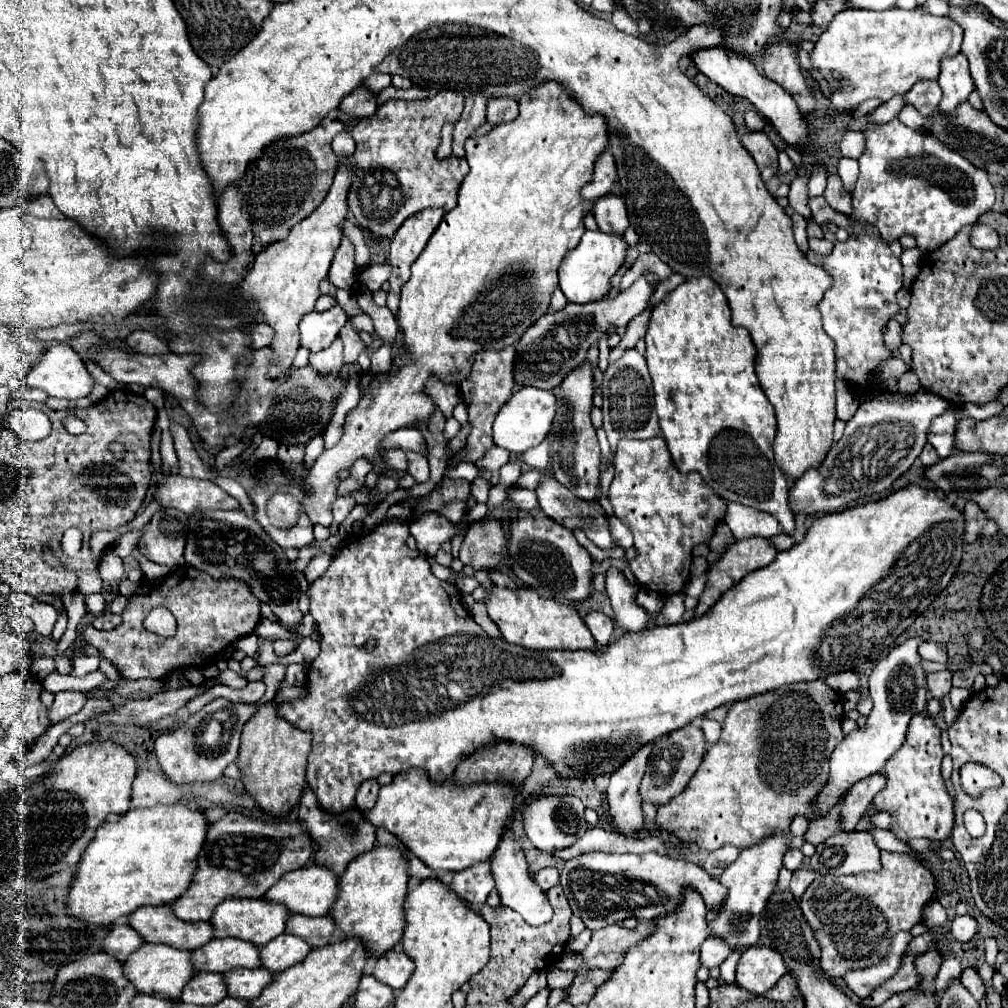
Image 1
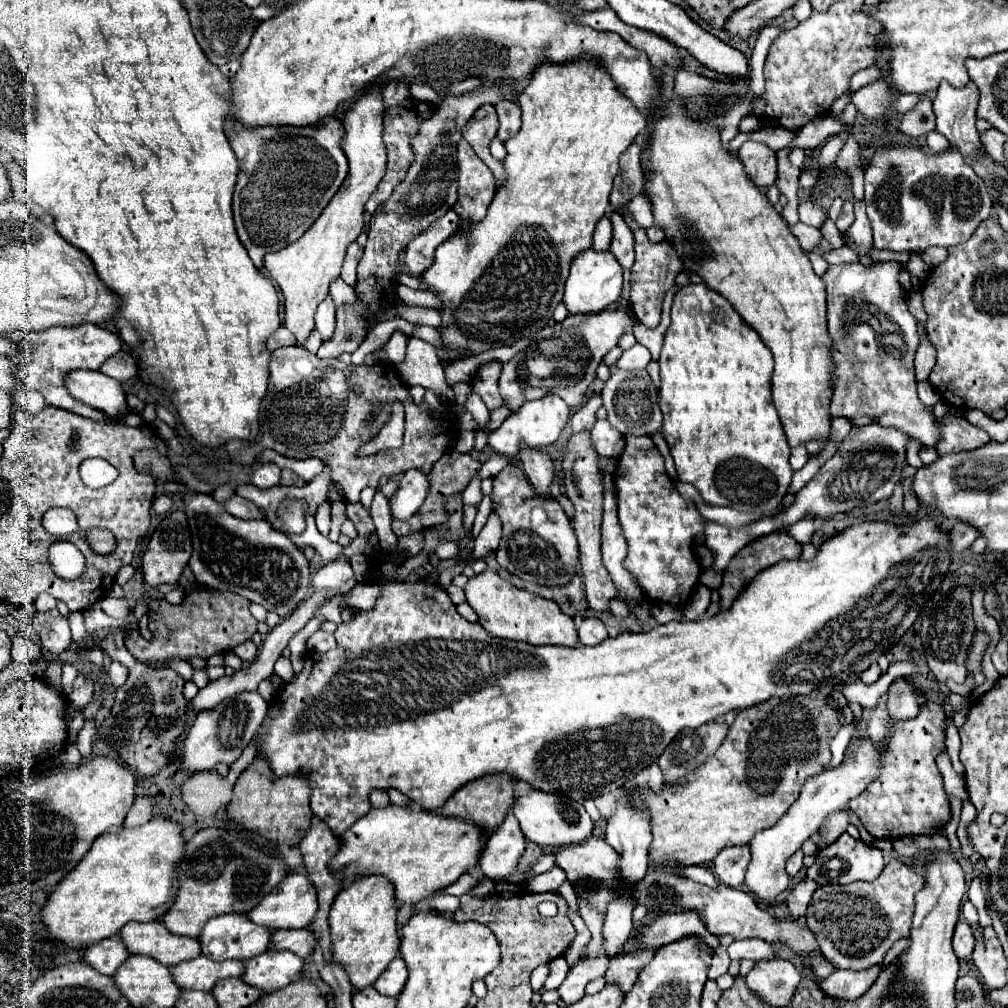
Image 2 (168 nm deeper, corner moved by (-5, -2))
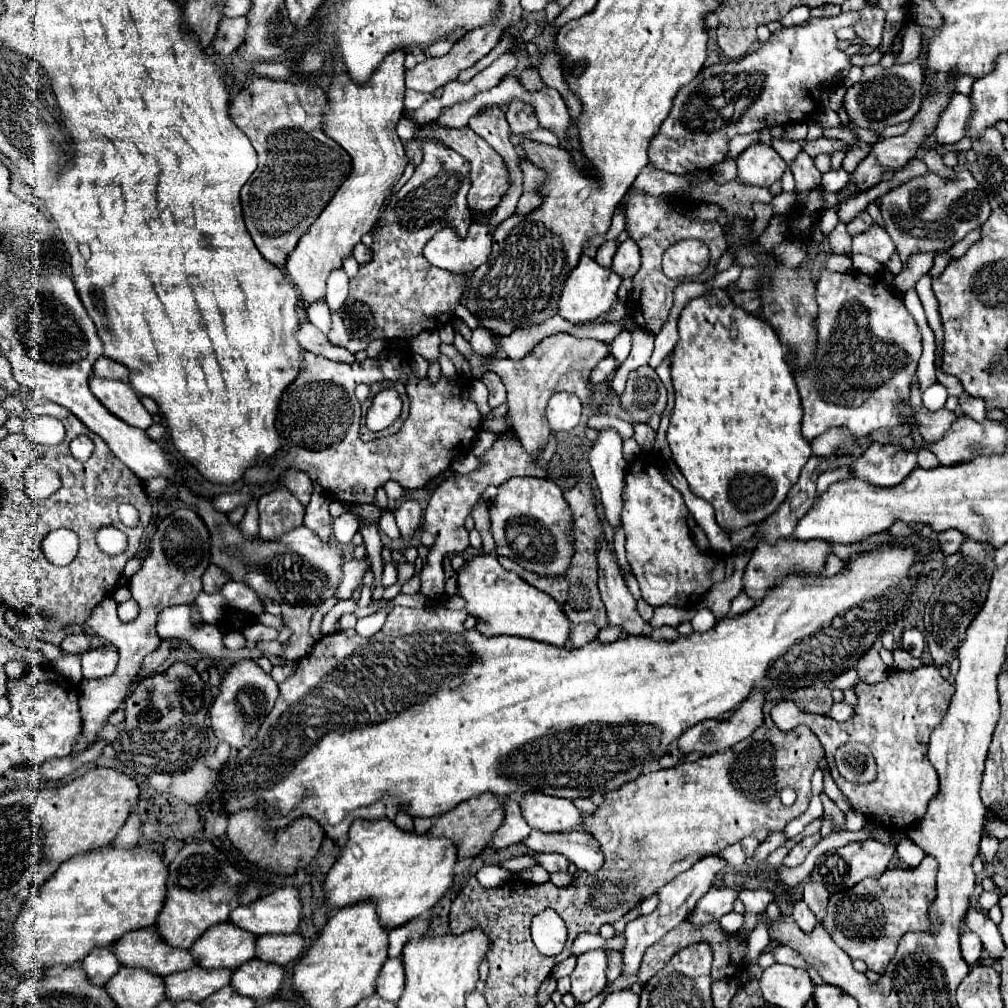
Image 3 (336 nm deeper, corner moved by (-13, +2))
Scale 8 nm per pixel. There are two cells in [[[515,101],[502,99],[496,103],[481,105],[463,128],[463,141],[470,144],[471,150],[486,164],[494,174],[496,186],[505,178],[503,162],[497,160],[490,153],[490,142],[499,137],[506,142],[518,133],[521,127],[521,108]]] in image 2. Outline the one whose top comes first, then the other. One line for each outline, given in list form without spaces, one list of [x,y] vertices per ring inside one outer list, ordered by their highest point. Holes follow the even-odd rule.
[[[502,99],[495,106],[499,121],[497,137],[502,142],[506,142],[515,133],[518,133],[521,127],[521,108],[514,102],[512,100]]]
[[[485,104],[474,112],[462,132],[463,141],[470,144],[471,150],[474,150],[479,160],[482,160],[494,174],[496,186],[507,178],[503,170],[503,162],[490,154],[489,145],[497,136],[498,128],[499,121],[495,106]]]

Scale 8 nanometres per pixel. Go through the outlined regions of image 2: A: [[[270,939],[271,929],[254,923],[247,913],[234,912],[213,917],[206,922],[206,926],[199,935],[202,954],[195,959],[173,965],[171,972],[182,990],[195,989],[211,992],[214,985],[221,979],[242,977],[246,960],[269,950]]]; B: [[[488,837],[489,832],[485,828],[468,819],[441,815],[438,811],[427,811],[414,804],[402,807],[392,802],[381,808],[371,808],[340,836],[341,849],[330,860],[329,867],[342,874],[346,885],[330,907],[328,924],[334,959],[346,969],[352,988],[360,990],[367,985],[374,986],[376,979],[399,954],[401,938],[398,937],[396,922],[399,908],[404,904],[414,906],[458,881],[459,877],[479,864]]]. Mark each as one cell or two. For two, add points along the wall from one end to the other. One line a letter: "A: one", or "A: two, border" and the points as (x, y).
A: two, border (202, 954), (206, 954), (213, 960), (219, 961), (227, 959), (245, 961)
B: two, border (346, 881), (363, 874), (383, 874), (393, 884), (395, 902), (399, 907)

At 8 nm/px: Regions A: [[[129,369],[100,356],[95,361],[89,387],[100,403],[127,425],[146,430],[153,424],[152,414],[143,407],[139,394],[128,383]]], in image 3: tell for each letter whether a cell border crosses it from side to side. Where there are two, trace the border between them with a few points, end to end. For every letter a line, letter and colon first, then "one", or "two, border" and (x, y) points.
A: two, border (91, 376), (125, 380), (127, 382)

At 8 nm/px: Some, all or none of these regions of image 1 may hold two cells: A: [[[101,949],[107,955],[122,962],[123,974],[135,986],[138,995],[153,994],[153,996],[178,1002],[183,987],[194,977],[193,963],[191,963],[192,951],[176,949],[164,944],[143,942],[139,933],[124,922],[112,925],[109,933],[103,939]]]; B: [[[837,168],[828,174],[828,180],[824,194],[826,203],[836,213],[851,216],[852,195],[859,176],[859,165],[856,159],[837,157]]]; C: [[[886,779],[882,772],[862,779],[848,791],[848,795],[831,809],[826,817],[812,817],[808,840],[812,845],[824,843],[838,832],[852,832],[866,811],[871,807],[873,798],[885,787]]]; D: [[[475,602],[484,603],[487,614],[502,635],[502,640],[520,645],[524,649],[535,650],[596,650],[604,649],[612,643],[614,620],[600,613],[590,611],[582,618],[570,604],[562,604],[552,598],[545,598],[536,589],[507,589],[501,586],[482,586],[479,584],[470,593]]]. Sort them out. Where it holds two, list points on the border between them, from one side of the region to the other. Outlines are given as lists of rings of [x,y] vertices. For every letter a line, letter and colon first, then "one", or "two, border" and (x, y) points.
A: two, border (143, 942), (132, 953), (121, 961)
B: two, border (834, 170), (844, 189), (851, 196)
C: two, border (842, 802), (838, 813), (839, 825), (842, 831)
D: two, border (583, 618), (584, 625), (598, 647)

